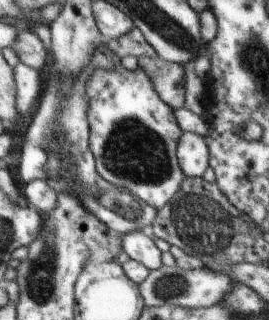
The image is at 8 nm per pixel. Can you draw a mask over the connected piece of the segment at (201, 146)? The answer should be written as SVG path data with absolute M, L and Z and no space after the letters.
M183 132L178 142L177 158L186 178L202 178L209 166L209 147L205 137Z

